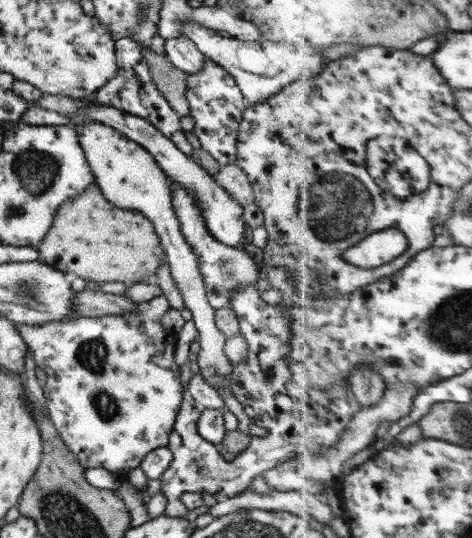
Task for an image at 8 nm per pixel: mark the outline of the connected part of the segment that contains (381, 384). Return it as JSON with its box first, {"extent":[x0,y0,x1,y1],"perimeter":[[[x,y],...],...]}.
{"extent":[350,365,387,409],"perimeter":[[[363,365],[361,369],[355,369],[350,383],[353,393],[355,393],[355,397],[357,397],[357,401],[361,403],[362,409],[377,405],[377,403],[383,399],[387,389],[385,377],[383,377],[379,371],[375,371],[373,365],[371,365],[371,367]]]}

